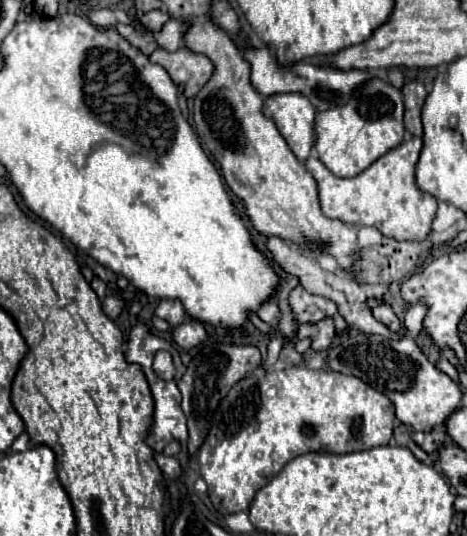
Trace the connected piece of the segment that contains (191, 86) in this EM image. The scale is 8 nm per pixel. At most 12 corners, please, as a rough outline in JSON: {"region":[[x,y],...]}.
{"region":[[188,48],[150,54],[168,70],[184,96],[192,98],[208,82],[214,66]]}

